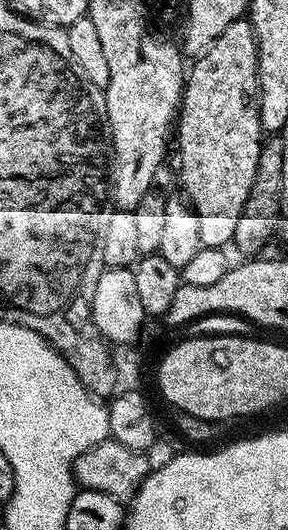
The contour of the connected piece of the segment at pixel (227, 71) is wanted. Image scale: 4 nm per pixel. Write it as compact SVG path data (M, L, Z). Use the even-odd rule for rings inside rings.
M244 17L233 21L233 25L229 25L229 29L225 29L225 33L221 33L221 37L217 37L217 41L213 41L213 45L203 55L198 56L194 60L195 63L190 64L189 70L185 75L185 86L183 89L183 101L179 104L177 112L177 139L179 135L179 183L183 186L182 194L185 196L186 202L194 211L199 229L201 231L201 241L205 247L221 247L226 248L232 242L234 237L234 229L237 227L237 221L243 215L249 199L249 189L253 187L253 177L257 175L257 157L263 148L265 132L261 121L259 120L259 101L256 95L259 89L259 42L255 40L255 34L251 28L250 18Z

